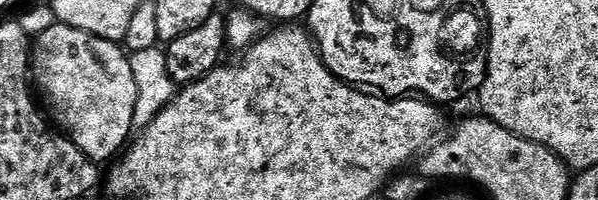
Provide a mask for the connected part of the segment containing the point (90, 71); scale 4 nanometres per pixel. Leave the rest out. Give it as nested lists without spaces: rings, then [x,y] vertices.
[[[56,24],[34,39],[31,70],[34,85],[43,89],[52,112],[63,121],[62,129],[67,137],[92,162],[110,163],[128,145],[133,134],[133,116],[137,108],[137,80],[133,80],[131,60],[122,45],[98,38],[89,32],[81,32],[77,28]]]

